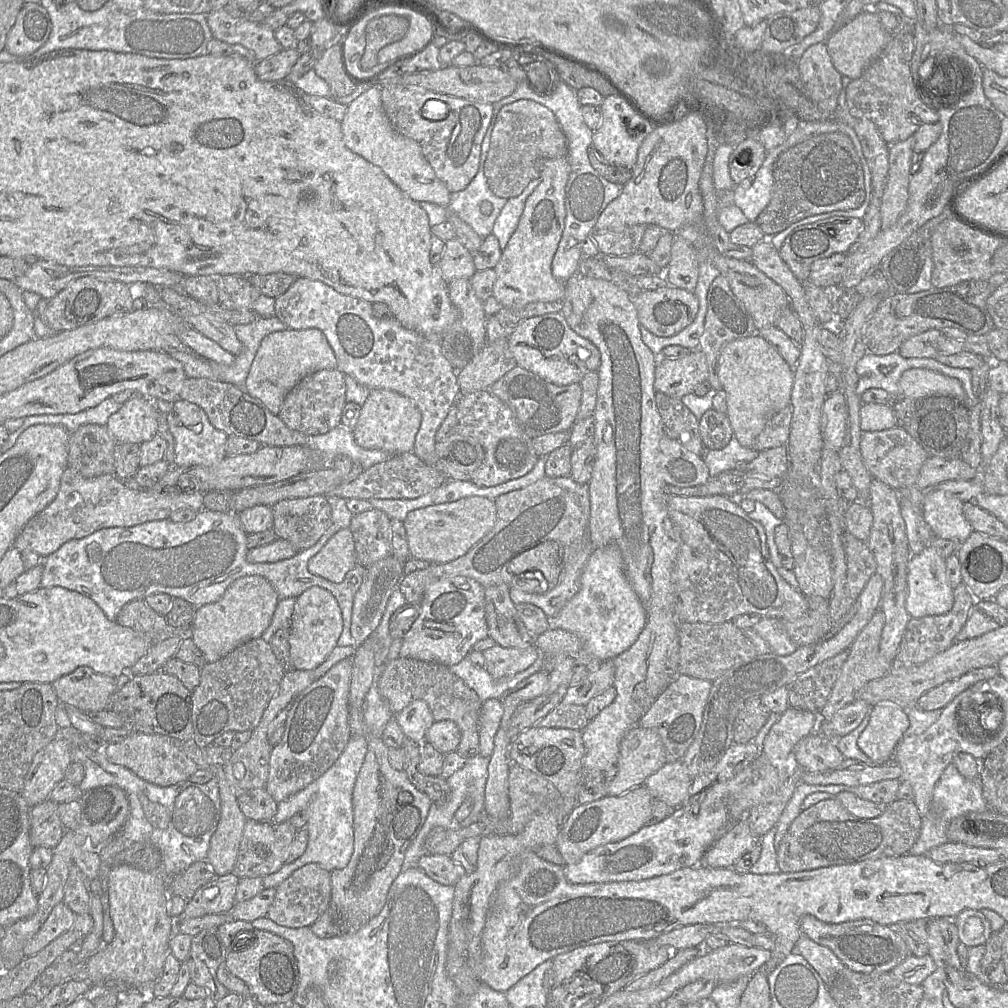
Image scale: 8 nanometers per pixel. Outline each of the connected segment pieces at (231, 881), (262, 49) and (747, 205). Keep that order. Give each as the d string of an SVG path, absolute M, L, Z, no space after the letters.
M232 873L216 876L199 888L186 902L182 917L198 918L210 914L228 913L235 904L238 881L239 878Z
M224 9L207 14L207 23L215 39L228 44L240 44L254 52L256 60L263 60L283 50L282 45L275 38L275 31L263 22L253 22L244 18L229 15Z
M768 152L757 173L733 189L734 204L742 210L749 222L755 222L771 200L773 165L779 156Z

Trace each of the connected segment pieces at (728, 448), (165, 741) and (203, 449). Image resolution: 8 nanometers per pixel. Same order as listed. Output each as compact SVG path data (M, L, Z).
M733 436L730 442L720 450L706 450L703 459L709 471L710 477L736 469L738 462L751 462L759 454L759 451L743 447L737 438Z
M133 731L125 740L107 744L104 754L110 762L124 766L141 779L162 787L188 781L200 769L181 748L172 743L172 738L165 735Z
M179 398L173 403L166 421L174 438L175 458L172 467L212 466L226 456L228 435L215 428L198 405Z

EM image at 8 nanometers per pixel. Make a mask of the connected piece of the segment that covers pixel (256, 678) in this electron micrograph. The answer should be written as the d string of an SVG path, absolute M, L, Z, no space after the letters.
M261 637L249 640L216 662L200 668L200 683L191 692L193 739L206 748L227 731L252 731L259 724L279 688L284 670L268 642Z

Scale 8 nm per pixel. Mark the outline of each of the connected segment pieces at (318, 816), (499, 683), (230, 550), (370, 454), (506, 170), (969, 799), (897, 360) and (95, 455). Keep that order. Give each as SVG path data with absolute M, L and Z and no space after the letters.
M352 735L342 754L323 775L303 790L278 803L277 812L272 819L274 823L287 822L297 812L307 812L308 844L298 859L285 863L277 872L263 878L264 889L276 888L295 870L309 863L316 863L329 872L347 866L354 850L352 794L366 753L366 737Z
M537 649L537 659L530 667L501 679L494 679L484 667L473 665L468 655L459 663L449 666L449 669L453 674L460 677L469 688L474 690L482 702L485 702L488 699L501 699L521 681L542 670L544 661L544 652Z
M341 497L327 498L331 507L331 524L318 542L312 547L299 551L291 558L273 563L249 563L246 560L248 552L247 533L244 531L237 513L212 512L201 509L195 518L189 522L173 522L170 519L145 522L131 527L112 527L98 530L84 538L73 539L64 543L56 552L42 558L43 575L41 588L63 587L79 592L92 599L104 612L110 621L115 621L121 609L134 600L144 600L156 594L168 594L172 598L181 598L191 603L196 609L220 600L227 588L237 579L244 576L258 575L267 579L277 591L280 599L297 598L305 590L319 586L328 590L336 598L342 613L343 630L338 639L338 646L353 646L355 640L351 634L351 619L354 596L360 588L365 567L356 564L345 575L343 582L334 583L323 577L312 574L308 563L338 531L348 528L354 514L347 508L347 499Z
M342 423L327 433L310 437L307 446L318 458L318 465L313 467L331 467L331 463L337 457L347 456L358 462L363 470L366 470L392 456L383 450L360 447L356 443L353 429Z
M528 99L504 105L495 116L484 163L487 184L497 197L516 197L524 191L531 180L539 178L541 162L567 156L567 153L567 138L551 110Z
M949 764L937 783L928 812L921 816L921 828L919 836L907 854L926 855L926 853L945 842L948 842L946 831L951 820L968 812L983 812L987 810L987 803L983 796L983 788L980 777L974 779L964 778L954 764Z
M898 352L887 355L875 355L867 353L862 357L856 365L856 372L858 374L858 382L856 386L856 393L860 396L866 390L871 388L883 389L888 392L895 400L903 398L900 388L900 377L904 371L912 368L924 368L935 371L937 373L958 379L965 391L964 406L970 410L976 403L976 397L972 389L971 370L967 368L955 368L938 362L934 358L904 358Z
M82 425L70 433L67 467L86 479L115 475L116 444L106 426Z

